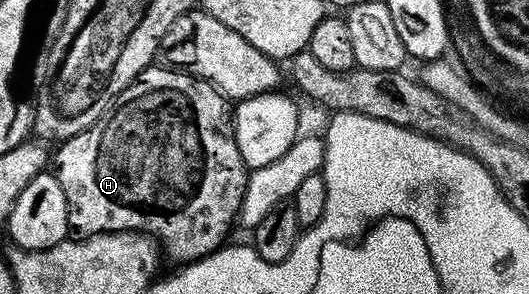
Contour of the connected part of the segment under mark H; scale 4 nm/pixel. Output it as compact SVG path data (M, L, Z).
M153 63L143 69L131 85L127 85L111 103L106 112L89 127L78 135L59 142L54 153L54 172L62 191L66 195L68 204L68 228L80 237L93 237L95 233L147 233L162 246L163 252L176 263L191 263L200 261L215 253L229 240L228 232L232 224L237 224L242 207L242 199L246 195L249 168L244 164L242 151L238 151L236 142L236 127L234 124L234 109L229 98L225 97L215 85L209 81L201 81L199 77L192 77L188 73L181 73L178 69L165 67L160 63Z

